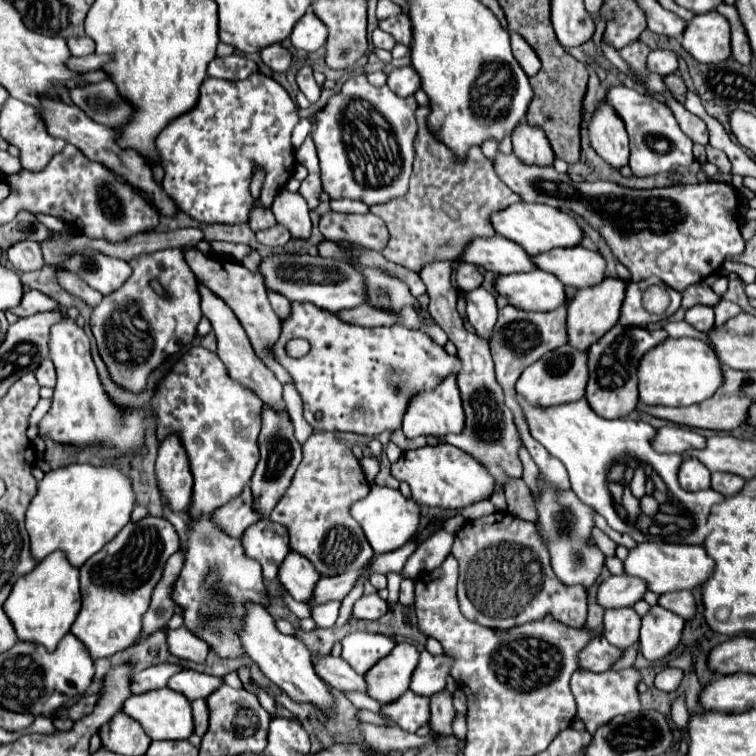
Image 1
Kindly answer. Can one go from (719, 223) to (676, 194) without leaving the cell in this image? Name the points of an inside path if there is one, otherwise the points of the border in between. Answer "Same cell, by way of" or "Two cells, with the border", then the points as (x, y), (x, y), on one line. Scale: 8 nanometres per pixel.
Same cell, by way of (715, 222)

